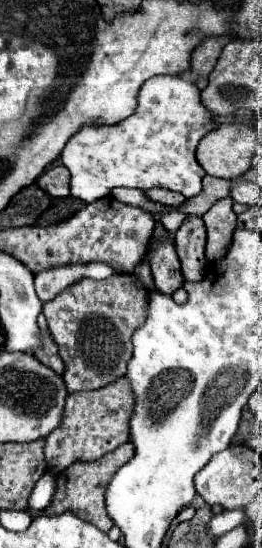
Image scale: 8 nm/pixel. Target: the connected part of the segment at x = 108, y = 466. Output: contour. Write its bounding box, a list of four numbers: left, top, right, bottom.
[41,443,133,531]

